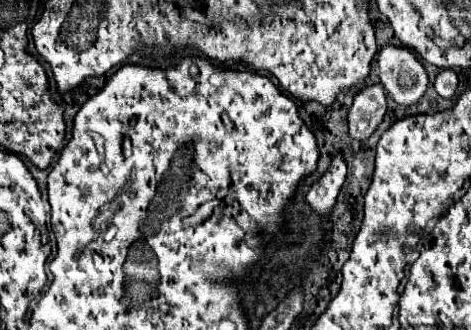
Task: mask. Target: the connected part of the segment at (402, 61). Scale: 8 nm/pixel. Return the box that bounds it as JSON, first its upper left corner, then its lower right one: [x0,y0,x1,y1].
[378,45,428,107]

